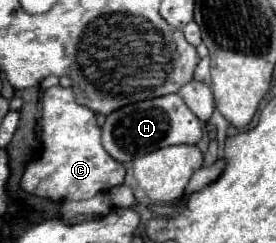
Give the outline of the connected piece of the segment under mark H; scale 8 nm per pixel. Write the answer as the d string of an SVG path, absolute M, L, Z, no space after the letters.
M175 93L125 105L109 113L103 123L103 147L115 161L121 161L121 163L133 161L161 147L181 145L181 143L199 143L201 135L203 135L201 121L197 119L193 111L189 111L183 99Z

